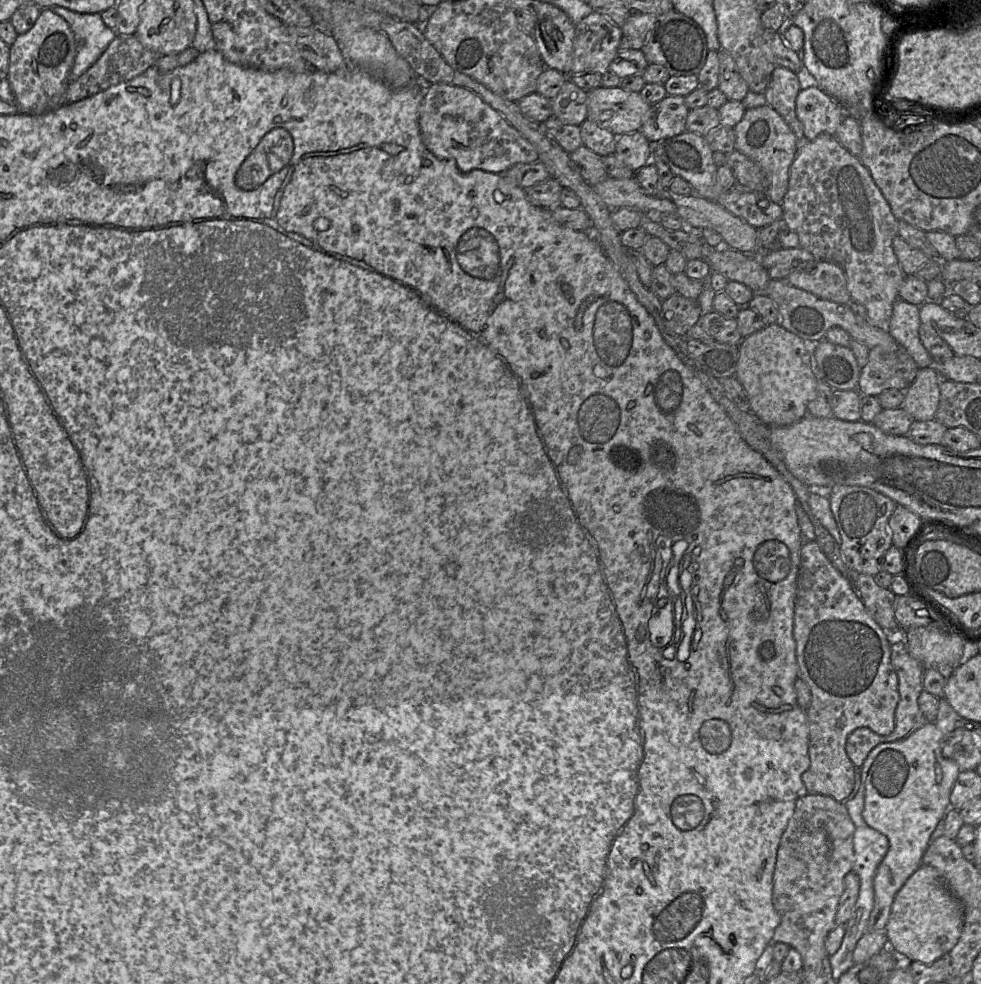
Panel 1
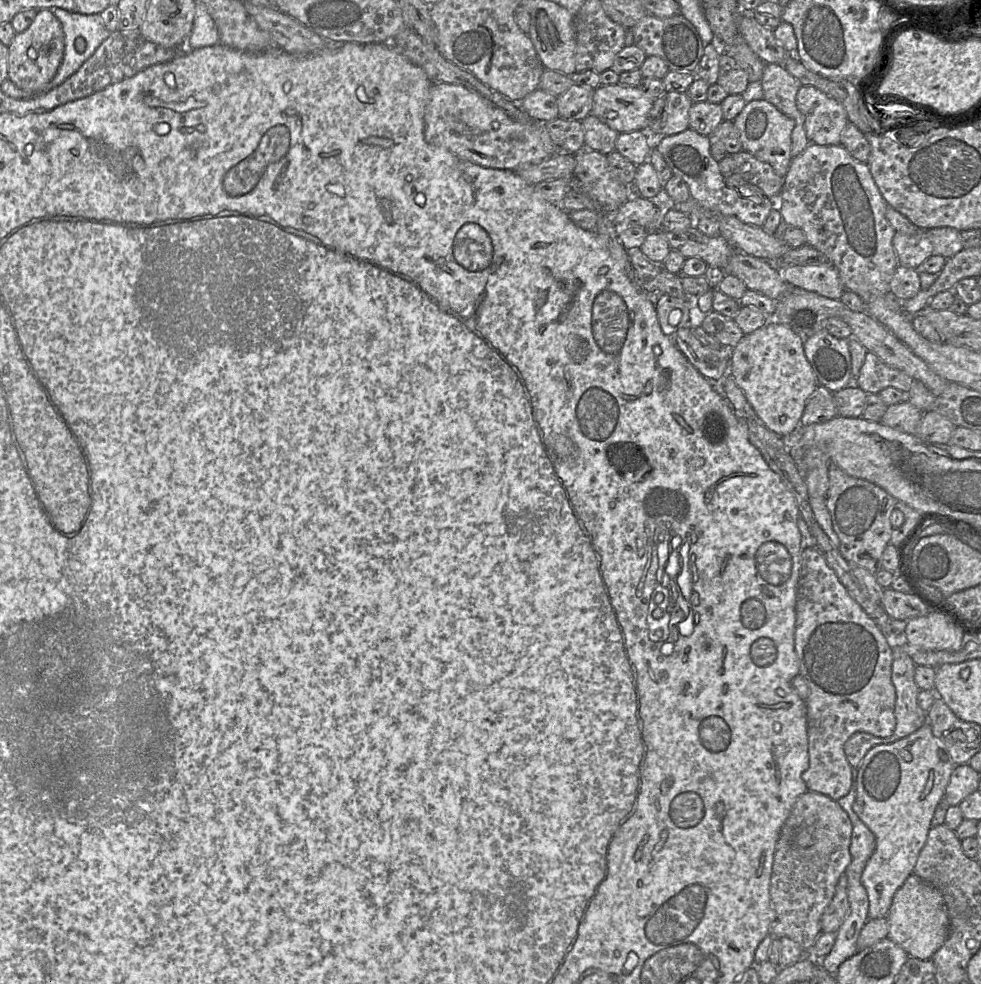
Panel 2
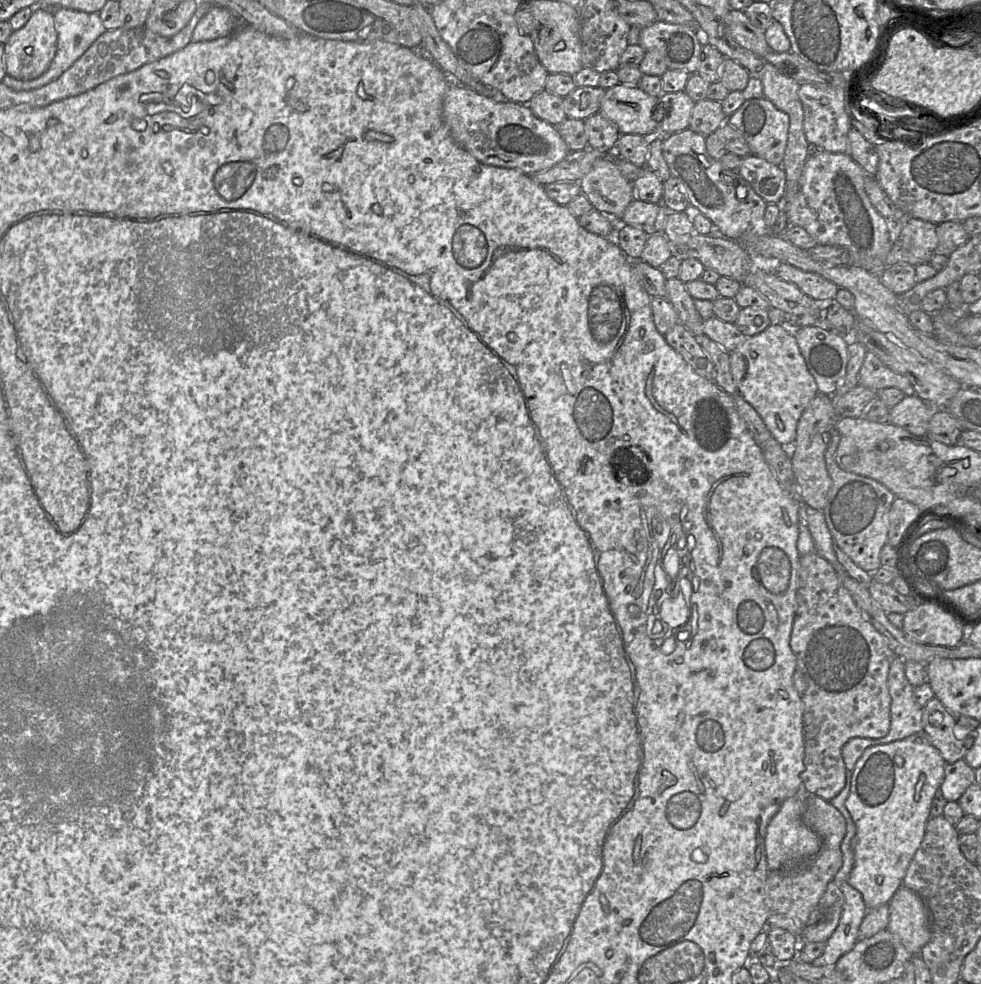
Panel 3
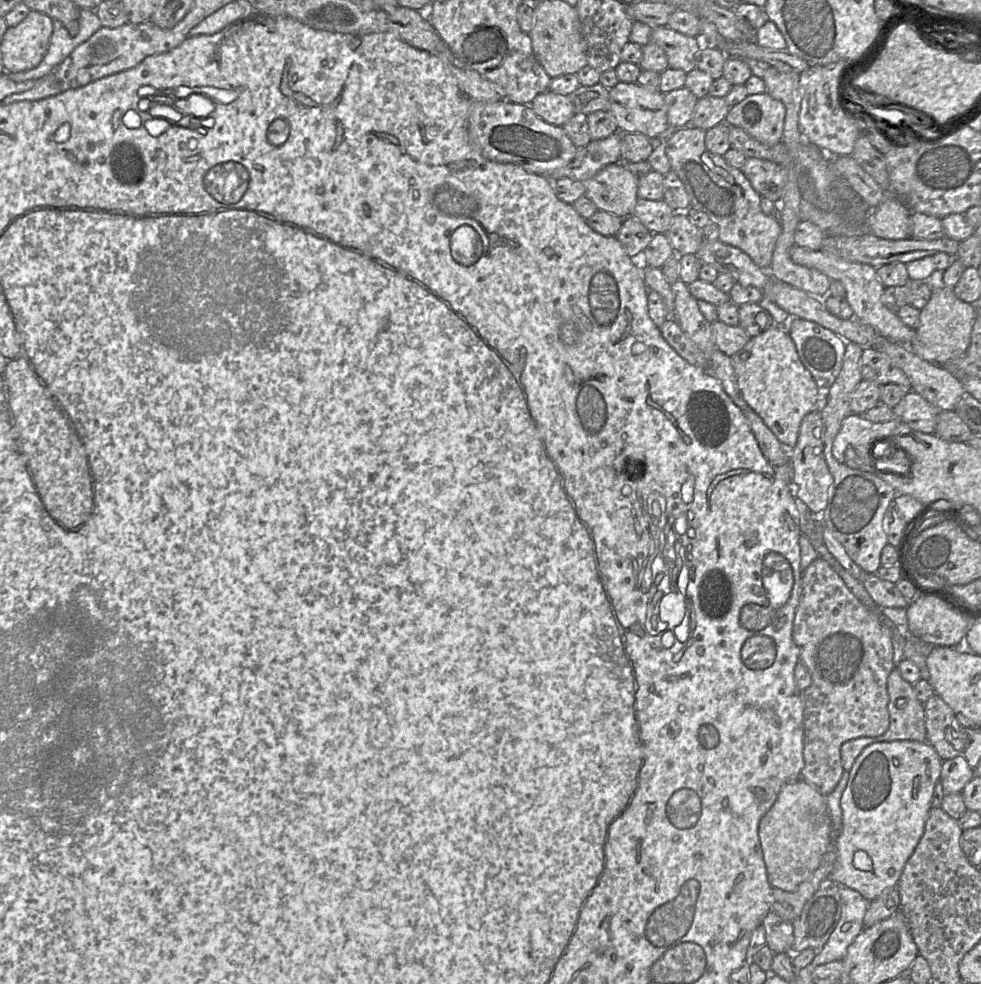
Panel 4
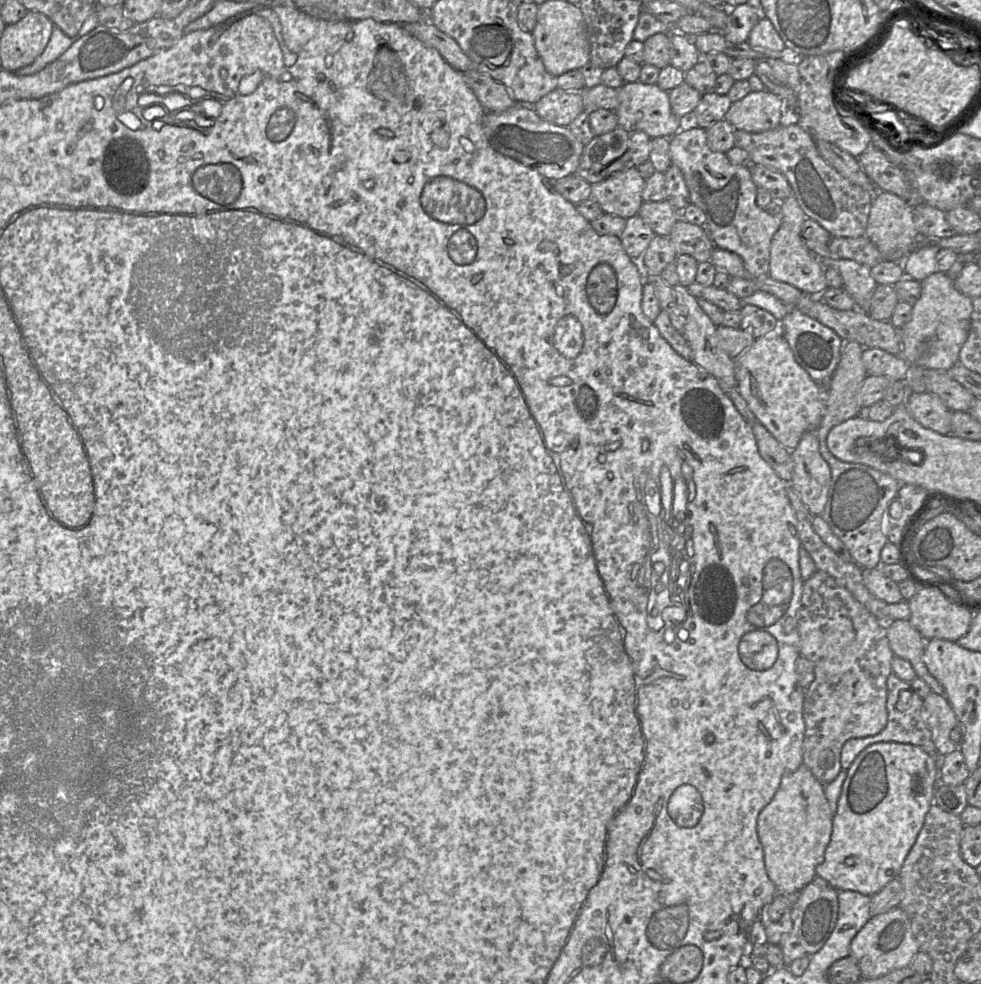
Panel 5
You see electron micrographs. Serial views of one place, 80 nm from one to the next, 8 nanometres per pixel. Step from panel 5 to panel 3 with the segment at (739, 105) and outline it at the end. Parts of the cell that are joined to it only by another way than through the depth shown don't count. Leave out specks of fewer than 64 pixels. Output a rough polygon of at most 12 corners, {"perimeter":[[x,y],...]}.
{"perimeter":[[765,97],[727,118],[751,154],[782,165],[789,116]]}

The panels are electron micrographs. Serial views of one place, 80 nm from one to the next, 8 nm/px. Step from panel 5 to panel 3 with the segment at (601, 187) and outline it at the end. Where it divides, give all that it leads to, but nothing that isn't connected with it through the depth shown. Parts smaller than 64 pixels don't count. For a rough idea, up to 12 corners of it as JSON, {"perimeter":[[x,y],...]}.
{"perimeter":[[615,157],[578,182],[595,210],[619,222],[635,198]]}

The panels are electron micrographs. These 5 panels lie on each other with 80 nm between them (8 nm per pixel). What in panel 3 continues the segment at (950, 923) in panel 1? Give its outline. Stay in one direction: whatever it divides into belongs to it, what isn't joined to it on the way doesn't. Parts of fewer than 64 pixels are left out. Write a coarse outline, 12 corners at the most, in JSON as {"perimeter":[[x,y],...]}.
{"perimeter":[[901,885],[888,929],[913,956],[929,941],[930,914]]}

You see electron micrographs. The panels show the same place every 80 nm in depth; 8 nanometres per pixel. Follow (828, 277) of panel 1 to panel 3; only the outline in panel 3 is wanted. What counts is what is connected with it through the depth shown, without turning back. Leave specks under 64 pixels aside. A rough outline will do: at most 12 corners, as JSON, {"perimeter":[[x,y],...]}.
{"perimeter":[[779,262],[776,274],[815,300],[839,287],[823,276]]}

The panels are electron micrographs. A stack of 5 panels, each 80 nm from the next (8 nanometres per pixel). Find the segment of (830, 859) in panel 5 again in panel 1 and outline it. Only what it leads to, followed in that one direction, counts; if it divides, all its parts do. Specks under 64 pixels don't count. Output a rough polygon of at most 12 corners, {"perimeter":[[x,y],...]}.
{"perimeter":[[926,722],[861,767],[862,817],[885,835],[865,932],[885,930],[960,770]]}

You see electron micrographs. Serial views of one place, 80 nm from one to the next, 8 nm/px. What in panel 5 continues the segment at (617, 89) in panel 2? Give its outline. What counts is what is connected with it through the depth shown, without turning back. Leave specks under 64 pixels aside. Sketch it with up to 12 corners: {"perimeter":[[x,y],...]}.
{"perimeter":[[657,84],[618,89],[618,126],[651,139],[673,136],[683,120]]}

